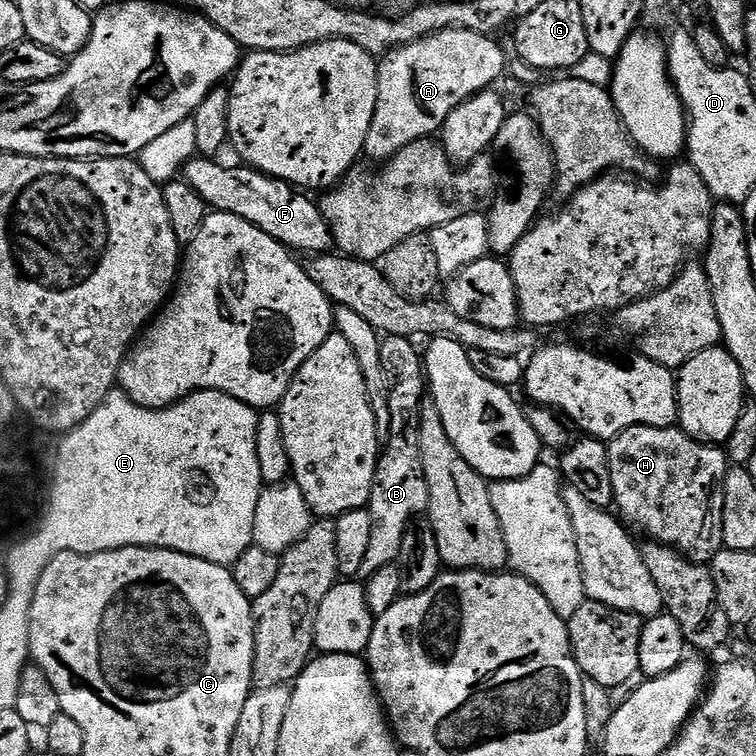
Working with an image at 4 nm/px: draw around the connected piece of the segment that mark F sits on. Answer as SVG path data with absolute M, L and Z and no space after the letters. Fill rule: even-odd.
M197 155L188 161L182 169L182 179L202 198L209 209L223 212L225 216L237 216L250 222L258 230L270 234L285 249L305 252L311 258L333 251L332 231L326 222L319 203L311 200L307 191L294 184L287 184L282 178L257 172L255 168L239 166L231 168L228 164L219 164L216 158Z

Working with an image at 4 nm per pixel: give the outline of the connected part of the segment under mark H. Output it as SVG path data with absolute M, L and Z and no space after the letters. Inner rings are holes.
M634 426L607 441L607 446L619 519L637 533L645 532L649 541L670 546L695 564L711 562L724 547L722 494L730 467L727 451L690 438L678 426Z

